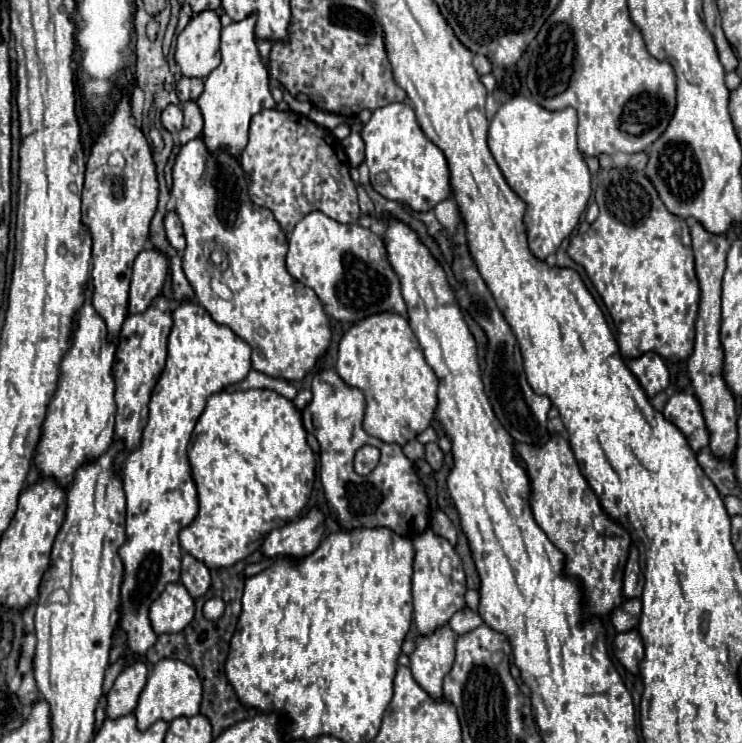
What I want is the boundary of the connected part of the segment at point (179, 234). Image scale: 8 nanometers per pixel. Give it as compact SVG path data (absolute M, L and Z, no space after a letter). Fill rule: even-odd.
M170 211L164 219L164 229L166 229L166 237L170 241L170 245L182 253L186 247L186 239L184 239L184 231L182 231L182 223L178 219L178 215L174 211Z

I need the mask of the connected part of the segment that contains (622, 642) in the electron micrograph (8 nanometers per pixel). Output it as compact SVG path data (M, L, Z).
M638 629L616 635L612 651L622 667L626 667L630 673L638 673L640 661L644 659L644 645L640 641Z

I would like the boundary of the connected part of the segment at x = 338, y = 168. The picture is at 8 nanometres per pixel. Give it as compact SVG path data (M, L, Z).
M264 109L250 121L250 141L240 155L240 165L248 181L248 197L254 205L270 209L274 219L280 223L286 235L292 233L294 225L312 211L322 211L338 223L358 223L362 217L356 199L356 187L350 179L350 165L342 143L324 127L314 125L308 117L294 111Z

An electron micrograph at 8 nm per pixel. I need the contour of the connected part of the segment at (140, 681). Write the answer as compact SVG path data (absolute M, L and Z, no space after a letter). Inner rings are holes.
M134 661L126 667L114 681L110 693L106 695L106 717L118 719L136 709L140 691L146 685L148 667L142 661Z

